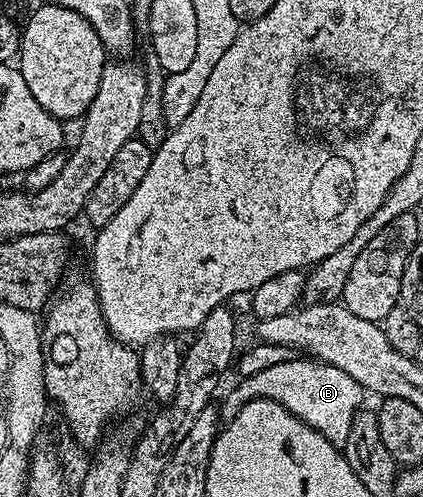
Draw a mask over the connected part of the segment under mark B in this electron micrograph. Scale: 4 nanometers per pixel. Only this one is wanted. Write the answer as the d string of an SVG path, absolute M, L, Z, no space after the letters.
M295 357L292 361L284 361L280 365L272 365L272 369L264 369L264 373L256 373L252 377L242 379L239 387L234 387L226 395L220 406L223 420L234 418L236 412L250 399L271 399L288 409L300 421L306 423L339 449L345 448L348 441L348 429L352 429L352 421L359 411L363 410L362 395L364 389L344 369L336 369L327 363L320 363L309 357Z

